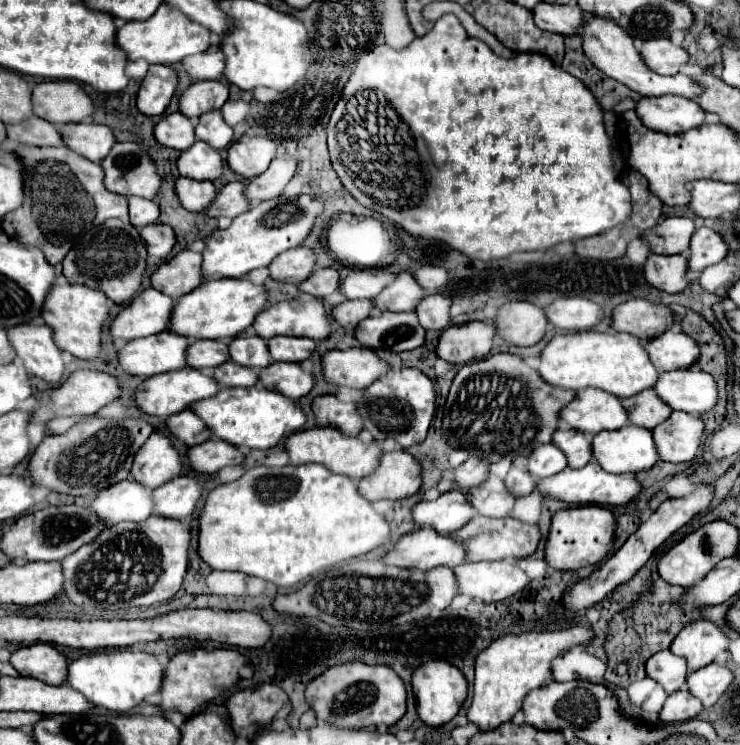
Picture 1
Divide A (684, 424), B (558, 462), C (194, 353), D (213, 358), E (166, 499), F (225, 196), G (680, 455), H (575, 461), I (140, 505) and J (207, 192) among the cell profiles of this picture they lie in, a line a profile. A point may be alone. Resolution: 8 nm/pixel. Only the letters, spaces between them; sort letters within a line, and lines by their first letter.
A G
B
C D
E
F
H
I
J

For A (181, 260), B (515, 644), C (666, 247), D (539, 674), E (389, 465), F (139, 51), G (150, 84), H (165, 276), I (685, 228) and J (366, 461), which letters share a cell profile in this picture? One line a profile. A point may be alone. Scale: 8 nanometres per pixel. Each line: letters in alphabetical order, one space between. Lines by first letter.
A H
B D
C I
E
F
G
J

